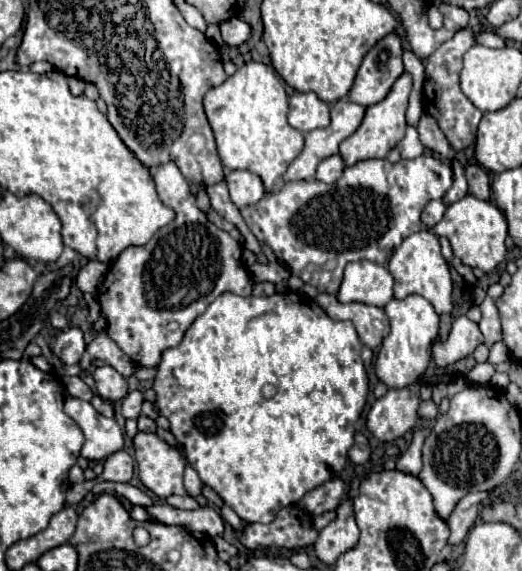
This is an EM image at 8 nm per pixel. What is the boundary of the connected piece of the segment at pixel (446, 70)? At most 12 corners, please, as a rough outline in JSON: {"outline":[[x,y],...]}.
{"outline":[[467,27],[445,41],[425,69],[423,109],[461,151],[481,111],[459,87]]}

